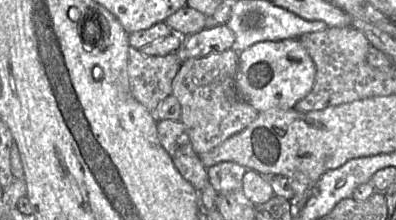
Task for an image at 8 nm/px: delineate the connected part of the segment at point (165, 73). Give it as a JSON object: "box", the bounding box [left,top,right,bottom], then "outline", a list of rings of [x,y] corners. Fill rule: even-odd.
{"box":[128,47,182,114],"outline":[[[129,47],[128,77],[133,97],[154,114],[157,106],[172,95],[172,83],[182,64],[176,52],[166,56],[145,56]]]}

